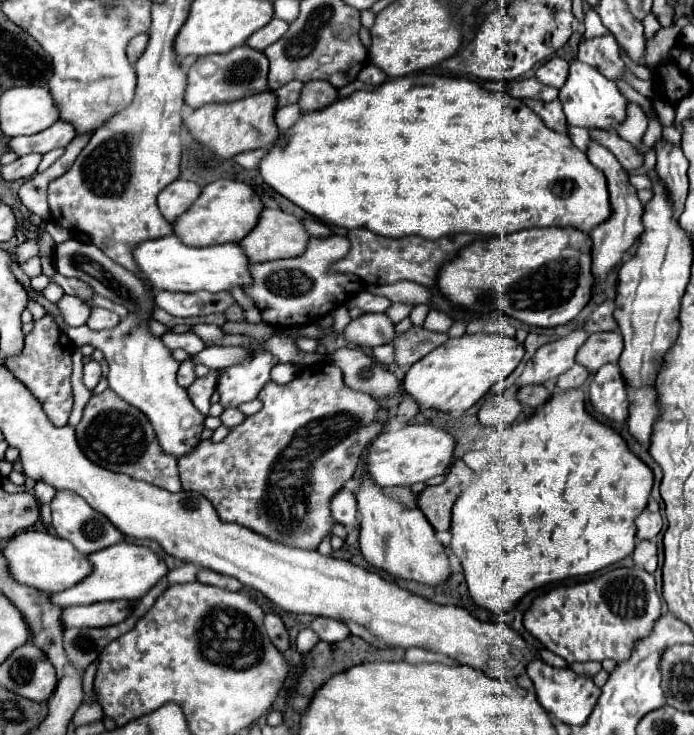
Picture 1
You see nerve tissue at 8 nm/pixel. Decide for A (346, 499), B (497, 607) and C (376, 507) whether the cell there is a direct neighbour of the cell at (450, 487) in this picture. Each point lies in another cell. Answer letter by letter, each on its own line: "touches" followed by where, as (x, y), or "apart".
A: apart
B: touches (455, 502)
C: touches (424, 515)

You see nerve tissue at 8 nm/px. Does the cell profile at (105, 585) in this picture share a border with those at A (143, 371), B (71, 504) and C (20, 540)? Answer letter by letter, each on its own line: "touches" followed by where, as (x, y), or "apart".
A: apart
B: touches (107, 546)
C: touches (81, 580)

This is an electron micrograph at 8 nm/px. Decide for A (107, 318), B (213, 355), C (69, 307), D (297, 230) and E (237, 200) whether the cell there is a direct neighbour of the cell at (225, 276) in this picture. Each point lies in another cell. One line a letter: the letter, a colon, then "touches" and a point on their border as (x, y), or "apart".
A: apart
B: apart
C: apart
D: touches (244, 252)
E: touches (204, 245)

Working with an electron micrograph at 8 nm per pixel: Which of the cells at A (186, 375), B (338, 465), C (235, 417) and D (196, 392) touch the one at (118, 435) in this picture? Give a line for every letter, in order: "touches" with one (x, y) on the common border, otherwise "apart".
A: apart
B: touches (179, 474)
C: apart
D: apart

